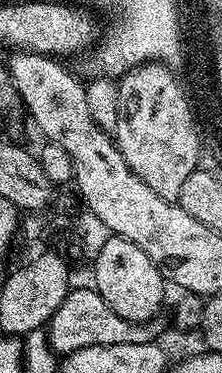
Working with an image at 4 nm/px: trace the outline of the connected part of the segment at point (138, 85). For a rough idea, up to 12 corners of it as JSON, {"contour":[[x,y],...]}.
{"contour":[[161,61],[120,76],[115,142],[173,201],[197,145],[178,76]]}

